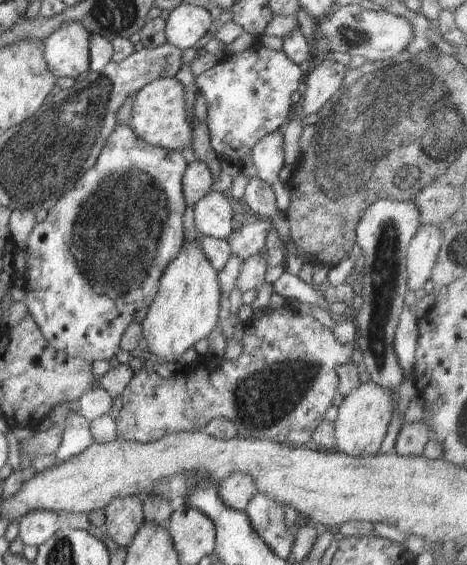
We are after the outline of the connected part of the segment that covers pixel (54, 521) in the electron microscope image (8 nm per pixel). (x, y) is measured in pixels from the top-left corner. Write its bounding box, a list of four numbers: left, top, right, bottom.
[18,510,63,548]

